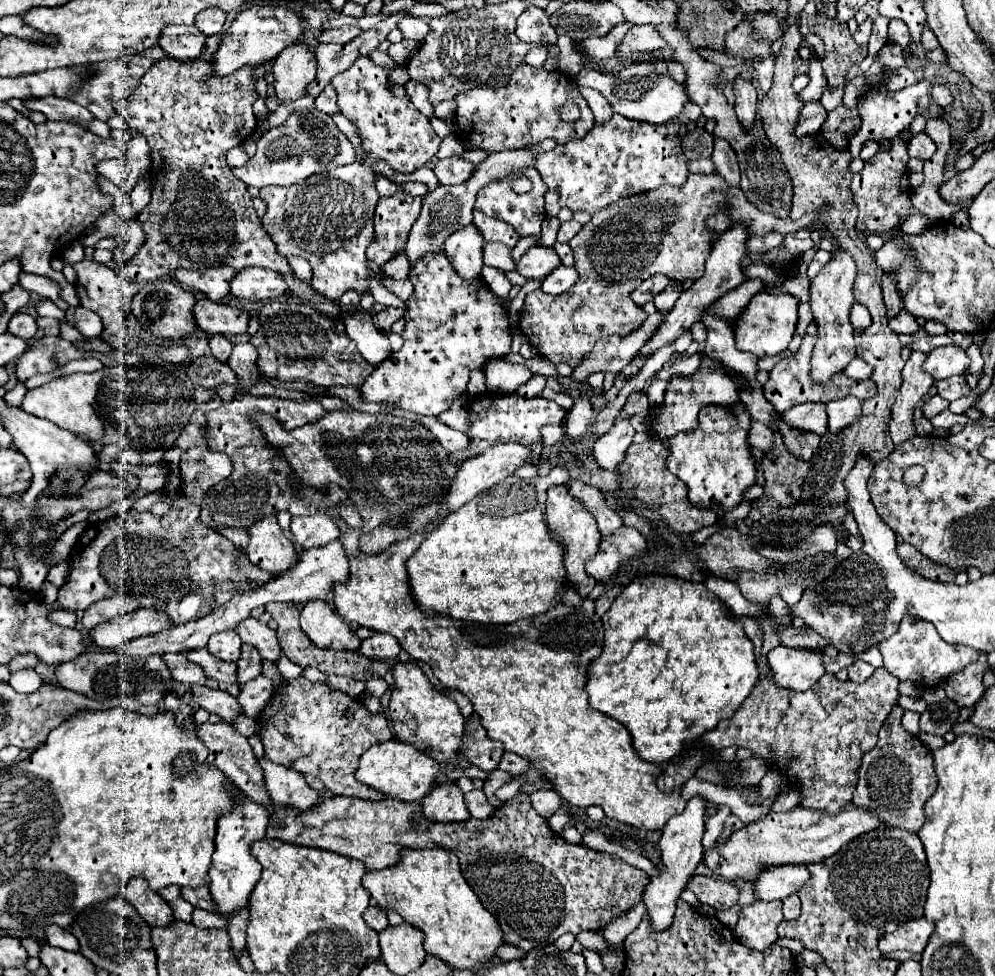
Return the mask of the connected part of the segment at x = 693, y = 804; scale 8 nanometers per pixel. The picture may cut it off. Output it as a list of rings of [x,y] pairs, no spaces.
[[[692,797],[686,803],[686,809],[682,815],[674,815],[662,829],[660,837],[660,849],[662,849],[662,871],[658,877],[652,877],[646,891],[644,891],[644,903],[646,911],[650,913],[650,923],[654,929],[666,929],[672,923],[674,911],[676,911],[676,901],[680,899],[680,893],[684,891],[686,881],[692,877],[694,869],[702,861],[702,835],[704,835],[704,809],[708,801],[704,797]]]

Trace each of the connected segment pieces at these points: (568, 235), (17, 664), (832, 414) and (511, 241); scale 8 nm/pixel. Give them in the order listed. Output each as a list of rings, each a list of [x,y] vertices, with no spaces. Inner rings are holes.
[[[570,219],[570,221],[566,221],[566,223],[562,223],[560,225],[560,231],[558,231],[558,241],[562,241],[562,243],[568,243],[578,231],[580,231],[580,223],[578,221],[574,221],[574,219]]]
[[[26,653],[15,657],[10,663],[10,671],[18,671],[24,668],[33,668],[39,663],[38,657],[32,657],[32,653]]]
[[[844,397],[844,399],[830,401],[826,405],[828,431],[838,433],[840,429],[846,429],[848,425],[852,425],[852,421],[858,421],[860,419],[860,405],[862,403],[856,397]]]
[[[474,211],[474,225],[478,227],[478,231],[484,235],[486,243],[504,243],[508,247],[514,247],[518,243],[518,233],[512,229],[512,225],[502,223],[498,219],[492,219],[480,211]]]

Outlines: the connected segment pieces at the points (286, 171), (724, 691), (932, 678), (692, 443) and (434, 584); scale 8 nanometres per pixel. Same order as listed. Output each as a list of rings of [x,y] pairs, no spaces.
[[[318,109],[310,111],[294,111],[286,123],[280,127],[270,129],[264,133],[258,141],[256,155],[238,169],[232,169],[232,173],[244,181],[246,185],[254,185],[258,189],[266,185],[278,185],[288,187],[296,181],[304,181],[314,173],[330,171],[340,165],[350,165],[356,161],[356,153],[348,137],[334,125],[330,115],[320,113]]]
[[[646,575],[646,577],[638,577],[634,579],[612,603],[612,607],[608,609],[608,613],[602,617],[602,625],[606,629],[604,635],[604,649],[600,653],[600,657],[596,661],[590,663],[588,667],[588,681],[586,681],[586,693],[588,693],[588,701],[590,707],[602,713],[608,713],[612,719],[620,721],[622,725],[626,725],[626,729],[632,735],[632,745],[638,751],[638,755],[648,761],[648,763],[668,763],[670,759],[674,759],[676,755],[680,755],[684,751],[686,745],[694,743],[698,737],[702,737],[706,731],[716,729],[716,725],[722,719],[732,717],[732,713],[736,713],[736,709],[740,707],[740,703],[750,695],[750,691],[754,689],[754,683],[758,679],[758,667],[756,667],[756,657],[754,657],[754,645],[752,641],[746,637],[742,623],[730,619],[728,609],[724,607],[724,603],[714,595],[708,593],[704,583],[692,583],[688,579],[676,577],[676,575]]]
[[[906,617],[900,623],[900,629],[884,639],[878,645],[882,657],[884,657],[884,669],[890,671],[894,677],[898,677],[900,681],[912,681],[916,685],[924,685],[924,687],[938,687],[946,677],[958,673],[960,669],[968,667],[970,663],[976,663],[976,651],[968,649],[968,647],[958,647],[958,645],[948,645],[938,633],[936,629],[932,629],[932,625],[928,625],[928,621],[916,621]]]
[[[706,407],[700,411],[700,427],[696,431],[664,439],[670,451],[666,457],[666,469],[686,483],[692,505],[714,511],[718,519],[742,503],[746,489],[756,485],[756,459],[748,445],[750,425],[750,413],[744,409],[734,415],[722,407]]]
[[[554,467],[546,477],[528,481],[512,475],[450,513],[408,559],[406,567],[416,603],[422,609],[476,623],[514,623],[540,617],[552,605],[582,605],[584,597],[580,591],[564,579],[564,545],[548,531],[544,521],[546,489],[562,483],[562,479],[570,479],[564,467]]]

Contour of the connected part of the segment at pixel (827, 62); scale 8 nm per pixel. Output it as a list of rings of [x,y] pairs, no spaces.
[[[804,14],[800,17],[798,27],[802,35],[816,33],[822,37],[822,41],[824,41],[822,69],[824,69],[824,75],[826,75],[830,87],[844,85],[848,67],[858,65],[868,55],[866,47],[862,49],[854,41],[846,23],[836,23],[836,21],[824,23],[824,19],[820,19],[820,17],[808,19],[808,15]]]

